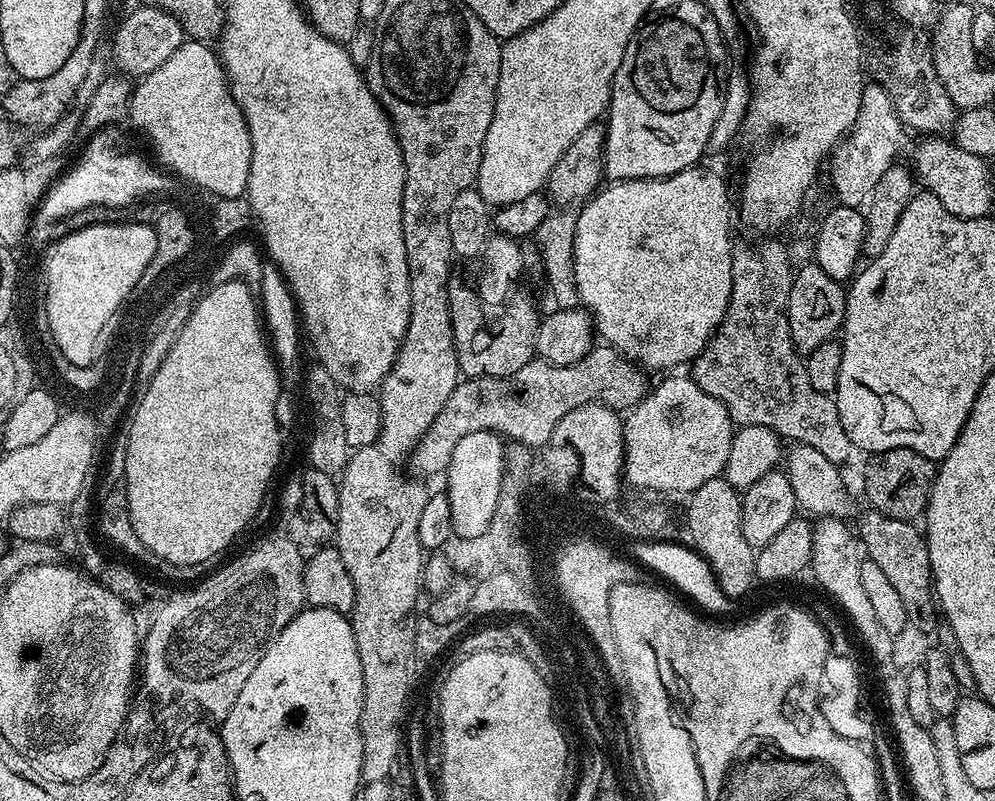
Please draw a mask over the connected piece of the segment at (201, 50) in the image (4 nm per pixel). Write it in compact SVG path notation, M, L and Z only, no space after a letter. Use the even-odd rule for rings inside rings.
M185 39L162 66L139 77L132 91L128 120L142 135L152 139L155 159L169 173L189 180L197 189L238 199L248 190L250 130L228 88L219 55L208 48L211 47L207 43Z

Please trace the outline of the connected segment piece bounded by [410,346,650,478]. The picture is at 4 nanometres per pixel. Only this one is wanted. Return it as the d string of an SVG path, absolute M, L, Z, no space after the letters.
M594 346L578 362L570 366L548 364L542 359L533 358L522 370L509 376L478 376L464 378L457 383L454 394L446 398L446 406L438 410L438 418L430 422L426 434L416 443L416 449L410 457L410 468L420 478L447 473L450 466L450 454L454 454L454 446L458 446L458 438L466 438L466 434L478 434L478 430L495 432L509 441L520 441L526 445L539 446L548 442L558 426L558 422L570 410L578 410L578 406L587 404L604 404L607 408L630 410L650 391L650 384L644 381L645 373L631 360L627 360L621 352L611 346Z

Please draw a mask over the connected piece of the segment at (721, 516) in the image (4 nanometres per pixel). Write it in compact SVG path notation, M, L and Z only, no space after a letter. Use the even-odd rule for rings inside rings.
M718 475L710 482L702 482L698 490L687 497L688 500L688 536L691 547L700 553L712 567L718 582L727 596L733 598L747 597L752 584L757 583L756 553L742 538L741 493L730 482Z

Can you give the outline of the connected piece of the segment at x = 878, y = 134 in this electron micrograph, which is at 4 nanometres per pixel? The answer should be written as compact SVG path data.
M879 82L865 83L862 106L852 131L836 145L830 156L832 188L843 207L860 208L867 205L874 186L878 186L878 178L882 178L882 174L897 163L896 155L904 148L904 135L905 126L890 102L890 94L886 94Z

